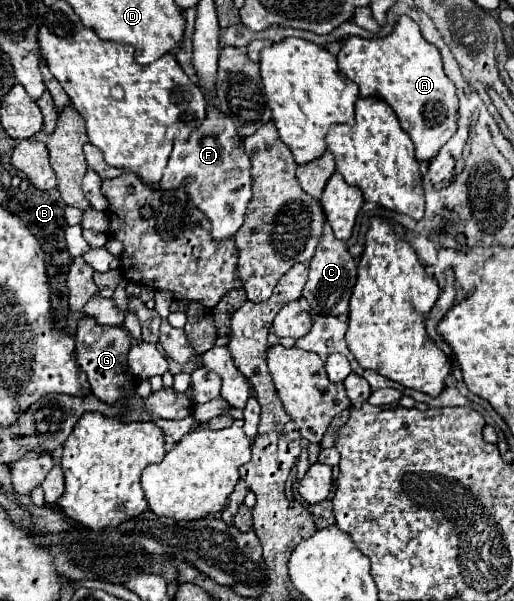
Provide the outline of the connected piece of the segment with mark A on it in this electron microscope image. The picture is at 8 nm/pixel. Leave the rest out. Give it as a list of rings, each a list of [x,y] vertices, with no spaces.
[[[407,16],[399,18],[387,38],[347,38],[337,62],[341,72],[359,86],[361,98],[381,98],[393,108],[401,128],[415,144],[417,160],[433,160],[437,150],[441,150],[453,132],[457,132],[459,98],[455,84],[443,72],[439,50],[423,40],[417,24]]]

